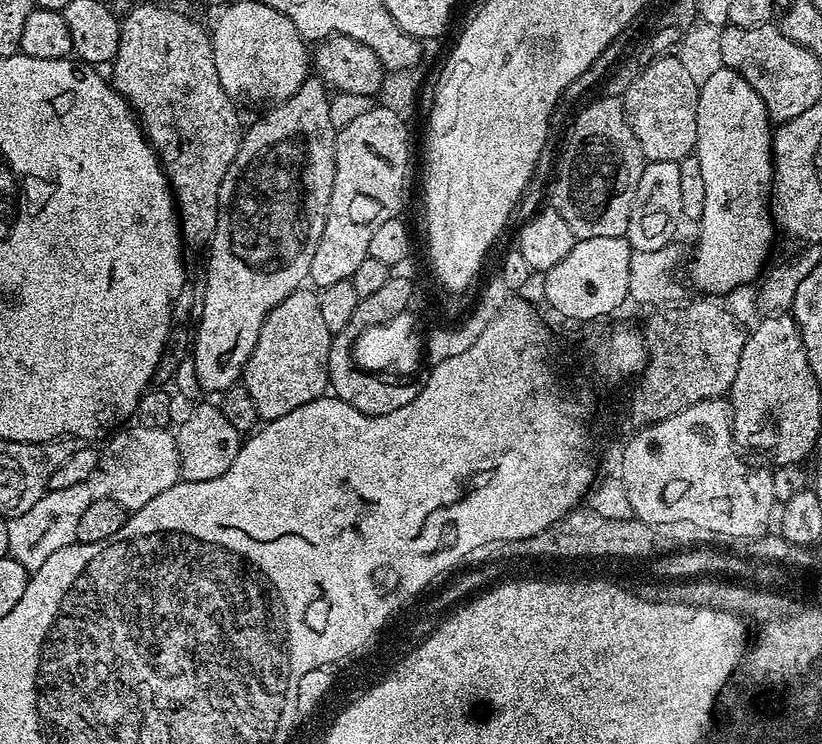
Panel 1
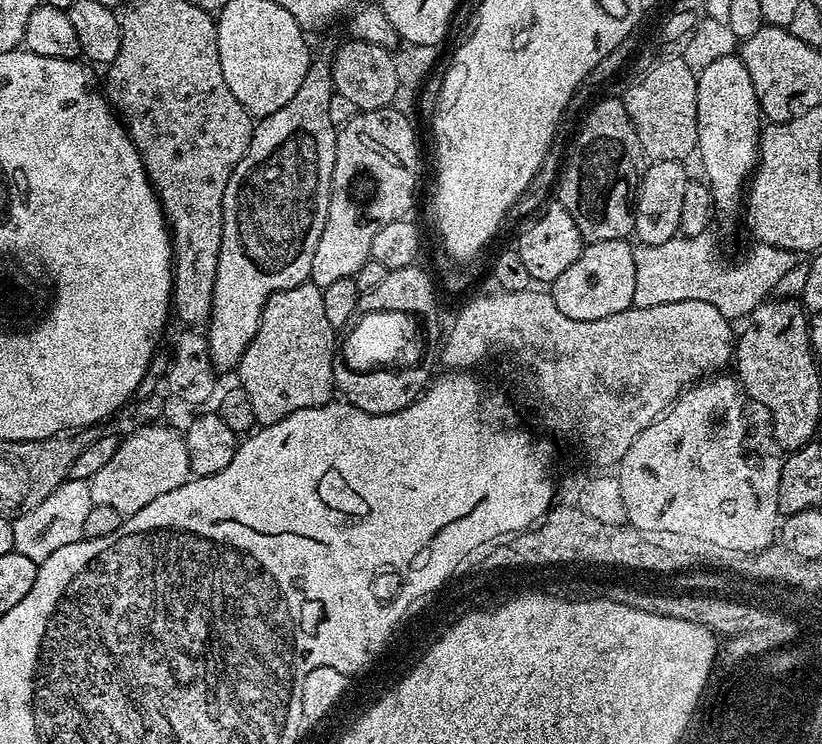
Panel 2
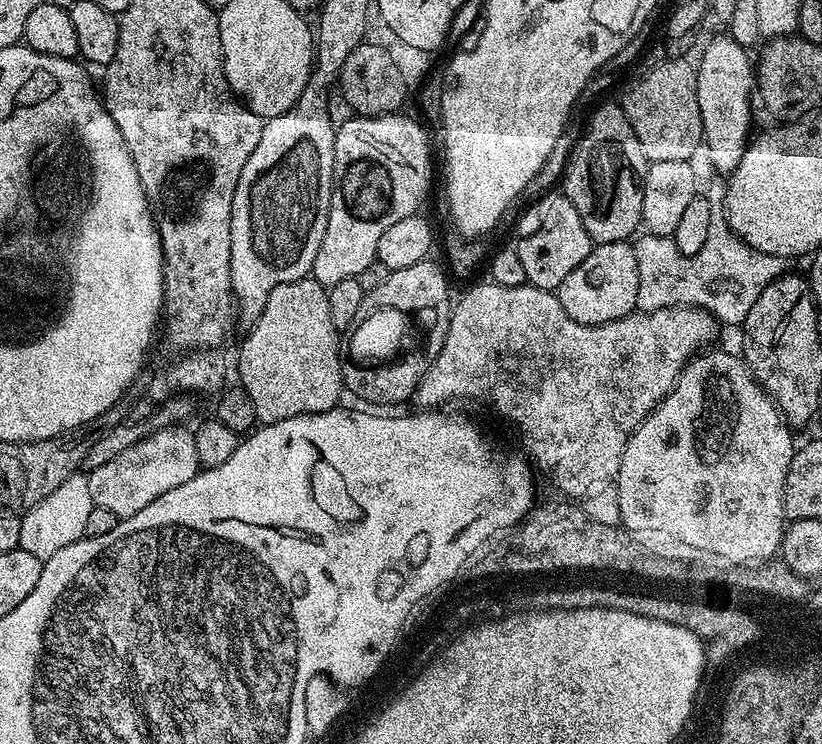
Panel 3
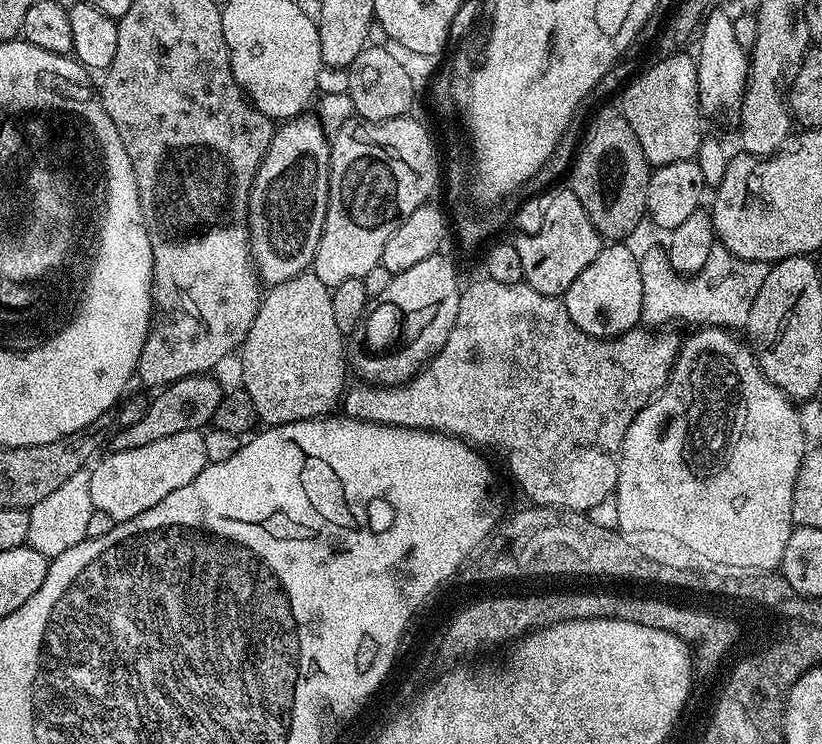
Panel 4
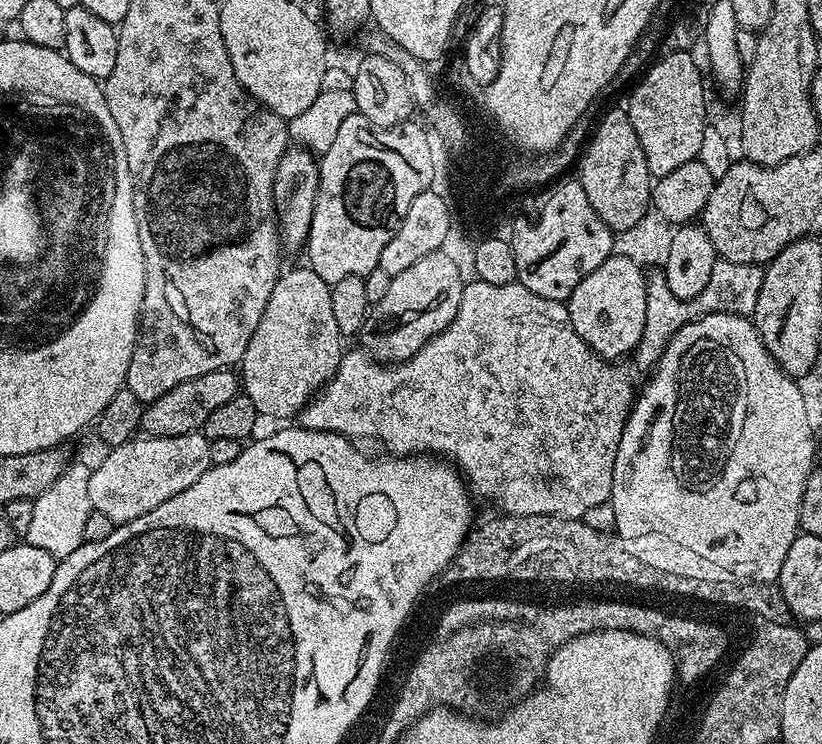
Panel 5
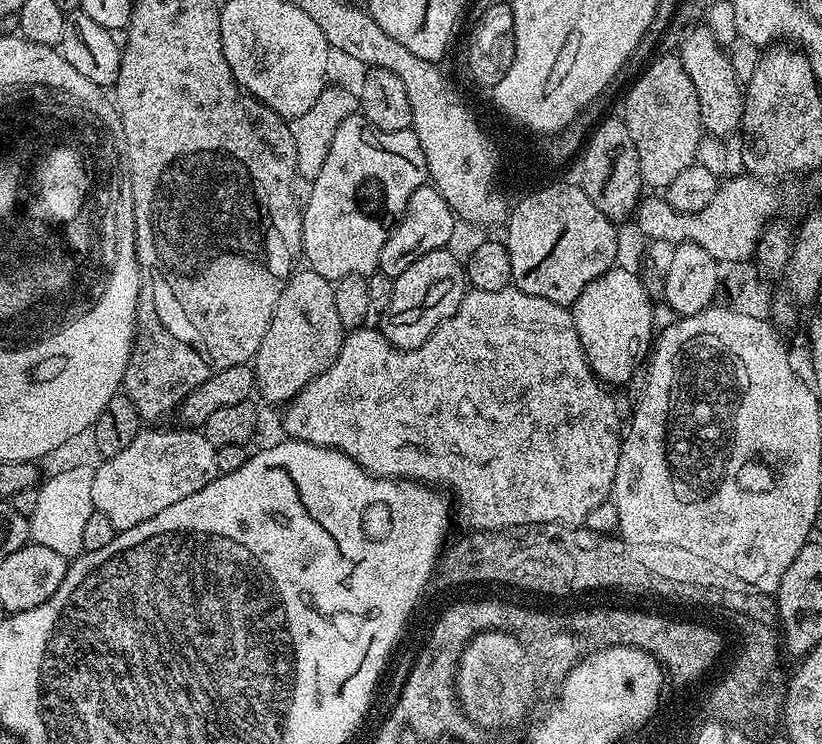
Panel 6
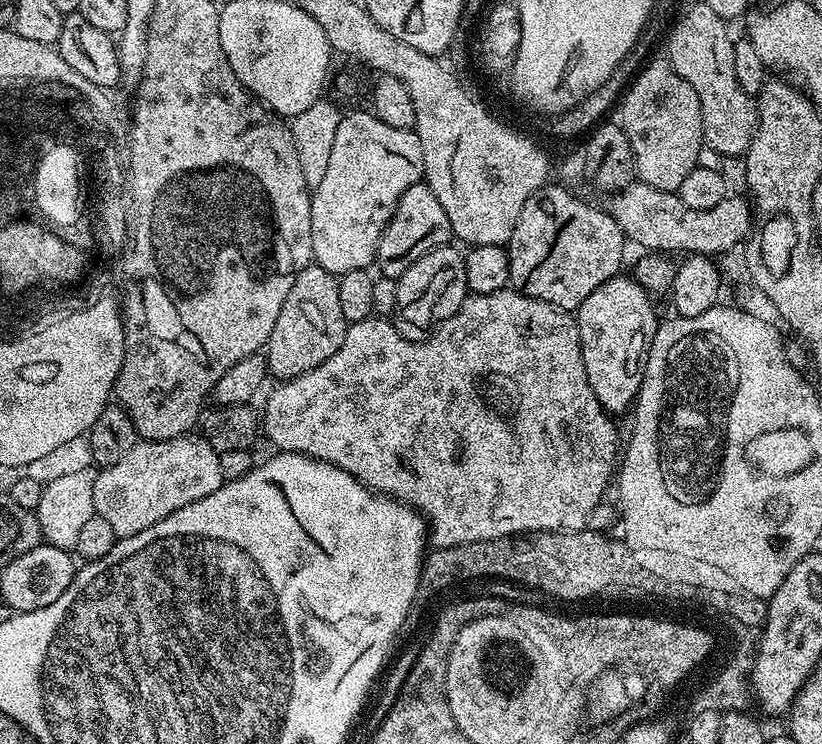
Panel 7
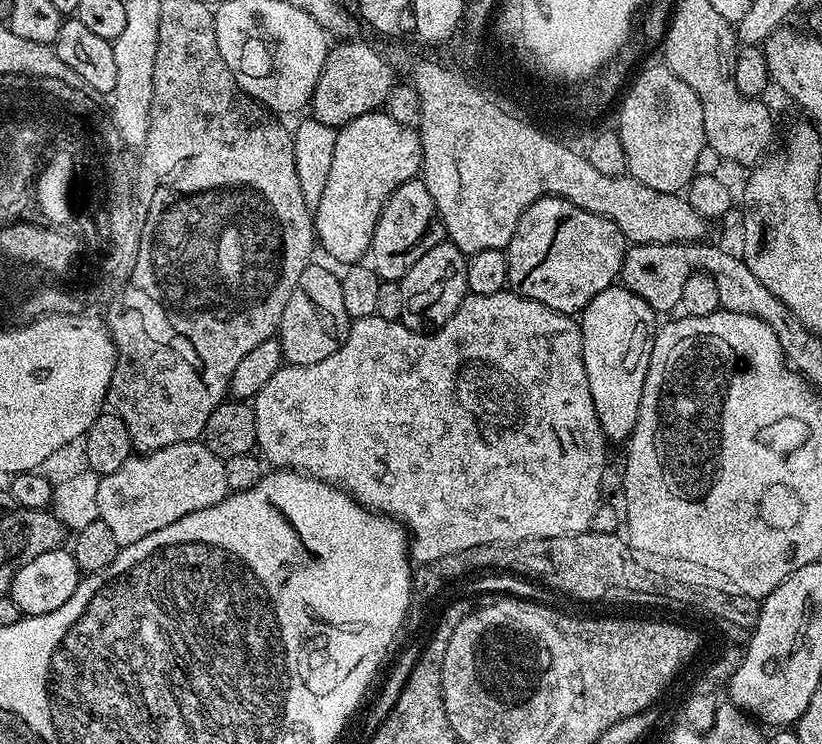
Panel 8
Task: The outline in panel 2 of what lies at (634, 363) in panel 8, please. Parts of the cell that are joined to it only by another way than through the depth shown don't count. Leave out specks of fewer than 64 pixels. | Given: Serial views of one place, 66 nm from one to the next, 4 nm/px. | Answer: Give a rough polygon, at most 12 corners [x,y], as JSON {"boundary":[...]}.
{"boundary":[[628,240],[585,243],[550,285],[575,320],[633,307]]}

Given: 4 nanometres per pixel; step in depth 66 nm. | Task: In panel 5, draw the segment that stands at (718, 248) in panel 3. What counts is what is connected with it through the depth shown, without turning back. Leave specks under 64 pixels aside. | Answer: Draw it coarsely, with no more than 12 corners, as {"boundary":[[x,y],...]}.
{"boundary":[[719,259],[691,300],[668,288],[663,271],[646,278],[646,325],[633,353],[649,373],[670,338],[711,313],[749,317],[761,265]]}

